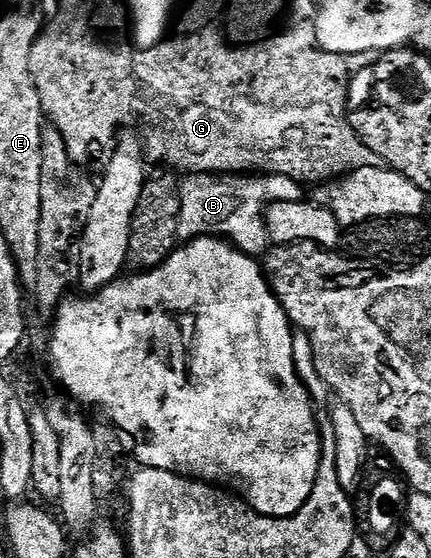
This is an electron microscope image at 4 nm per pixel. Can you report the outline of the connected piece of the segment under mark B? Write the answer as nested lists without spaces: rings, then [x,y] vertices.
[[[245,173],[190,174],[180,180],[179,186],[181,189],[181,230],[186,240],[216,237],[232,243],[244,255],[254,257],[261,257],[261,254],[264,256],[270,250],[268,247],[271,247],[269,228],[265,225],[267,208],[274,203],[299,203],[303,199],[303,195],[301,195],[302,184],[282,175],[257,173],[250,177]]]

